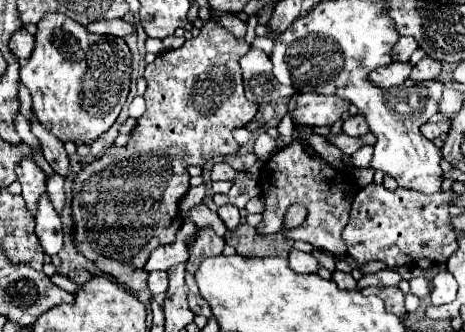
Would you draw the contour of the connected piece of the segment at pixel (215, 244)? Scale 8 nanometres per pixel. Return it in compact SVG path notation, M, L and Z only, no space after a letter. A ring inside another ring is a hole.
M199 229L195 233L195 241L187 247L189 251L189 259L187 259L187 271L189 273L195 273L199 263L205 259L205 257L211 257L211 255L219 255L223 251L223 245L225 241L221 237L217 237L213 233L213 229Z

